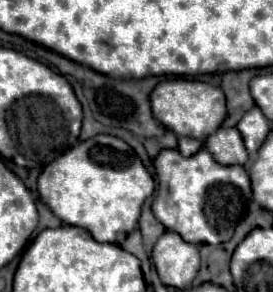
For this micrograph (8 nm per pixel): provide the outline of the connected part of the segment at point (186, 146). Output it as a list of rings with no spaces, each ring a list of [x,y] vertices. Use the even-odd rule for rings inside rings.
[[[179,137],[179,147],[177,147],[177,149],[179,149],[185,157],[197,153],[201,147],[203,147],[203,143],[201,143],[199,139],[193,139],[193,137]]]

